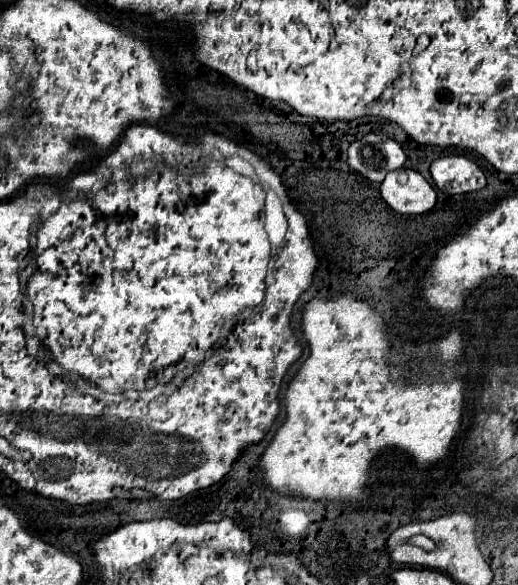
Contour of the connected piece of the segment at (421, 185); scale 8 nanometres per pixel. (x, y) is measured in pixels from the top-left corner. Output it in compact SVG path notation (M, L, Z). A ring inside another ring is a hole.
M413 169L391 171L381 183L381 199L401 215L421 215L435 207L433 185Z

